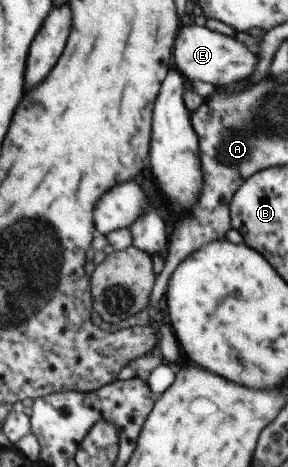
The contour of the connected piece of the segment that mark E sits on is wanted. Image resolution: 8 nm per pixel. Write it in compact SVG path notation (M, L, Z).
M185 25L177 34L172 49L173 65L180 70L186 79L191 81L205 81L216 88L238 81L249 79L257 65L257 54L234 37L209 30L206 26Z

